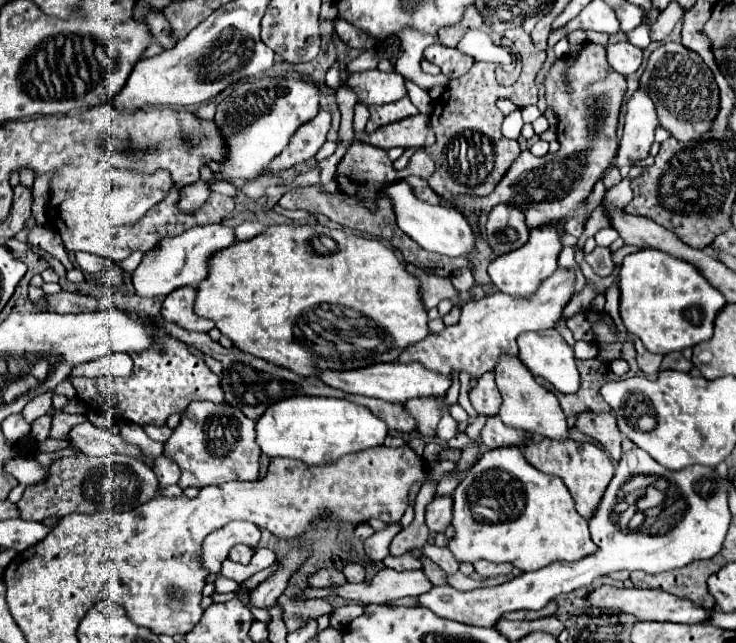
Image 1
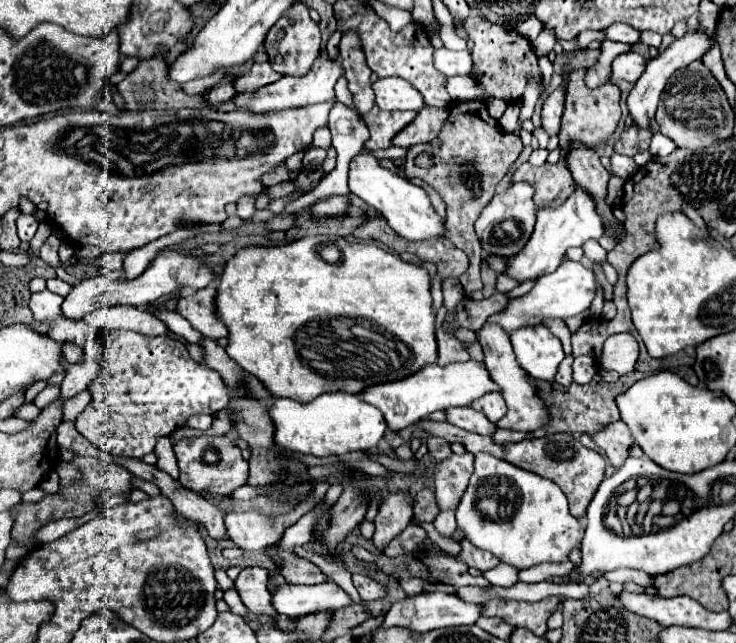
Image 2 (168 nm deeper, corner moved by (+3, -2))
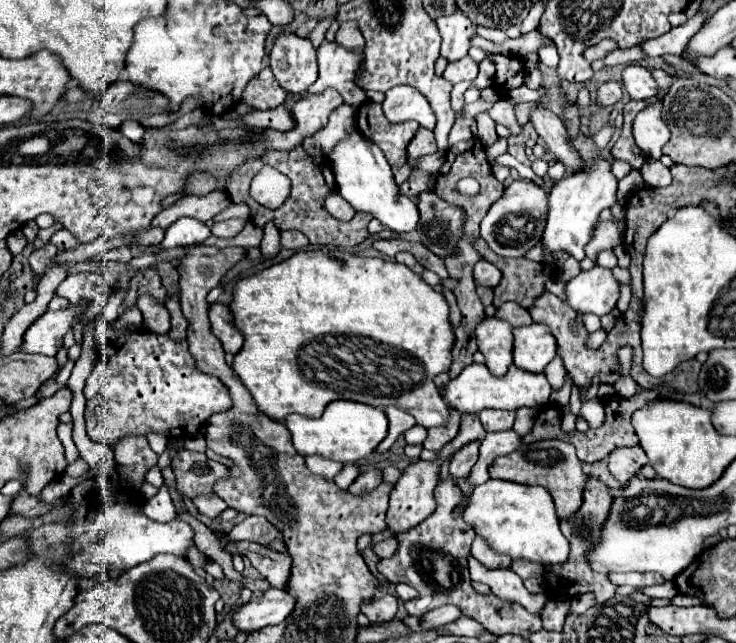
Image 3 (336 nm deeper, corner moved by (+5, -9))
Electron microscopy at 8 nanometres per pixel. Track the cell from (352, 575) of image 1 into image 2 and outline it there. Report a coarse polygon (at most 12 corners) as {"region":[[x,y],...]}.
{"region":[[353,575],[363,601],[387,597],[387,589],[371,577]]}

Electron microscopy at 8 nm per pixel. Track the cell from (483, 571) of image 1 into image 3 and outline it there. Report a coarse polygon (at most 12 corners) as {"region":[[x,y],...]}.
{"region":[[475,538],[471,554],[485,568],[509,568],[511,558]]}

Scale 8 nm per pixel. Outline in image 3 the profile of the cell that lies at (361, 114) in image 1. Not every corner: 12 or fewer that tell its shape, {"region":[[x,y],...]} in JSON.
{"region":[[343,22],[337,44],[351,52],[365,50],[355,22]]}

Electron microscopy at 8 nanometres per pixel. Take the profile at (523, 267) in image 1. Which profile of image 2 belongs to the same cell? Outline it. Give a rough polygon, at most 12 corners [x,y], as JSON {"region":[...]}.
{"region":[[579,185],[537,211],[529,243],[509,259],[517,281],[555,271],[569,247],[603,235]]}

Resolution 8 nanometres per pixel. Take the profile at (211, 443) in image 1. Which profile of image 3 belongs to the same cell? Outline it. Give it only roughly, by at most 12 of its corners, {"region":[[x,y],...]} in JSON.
{"region":[[197,452],[171,462],[177,490],[187,498],[215,494],[229,468]]}

